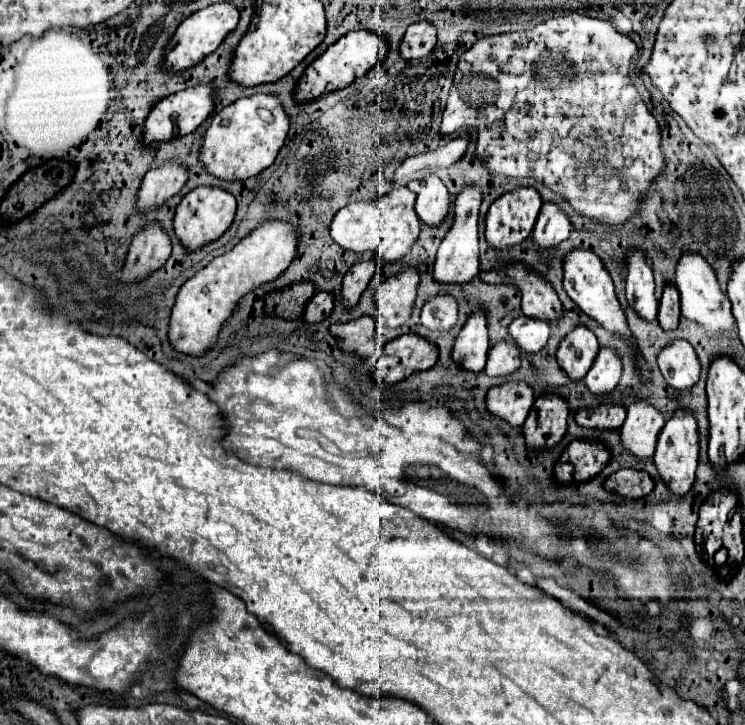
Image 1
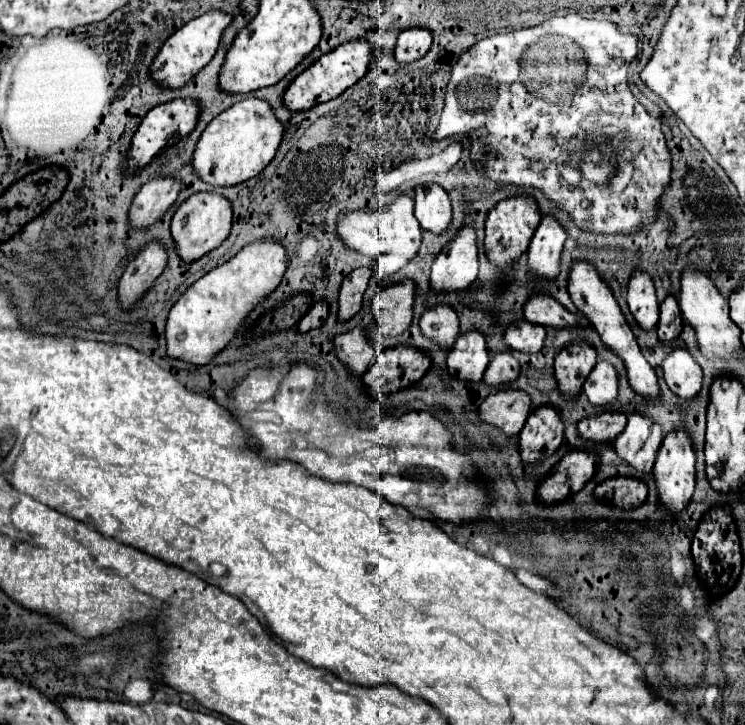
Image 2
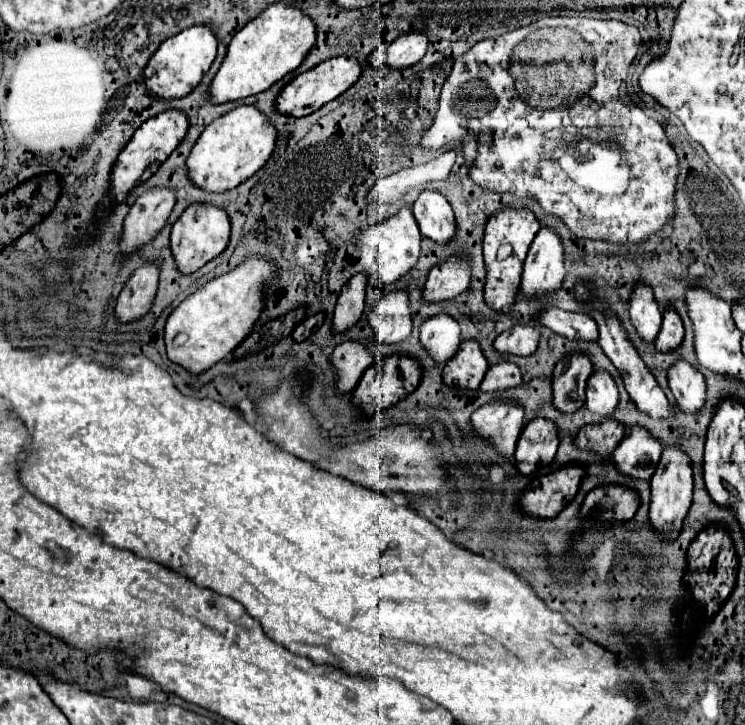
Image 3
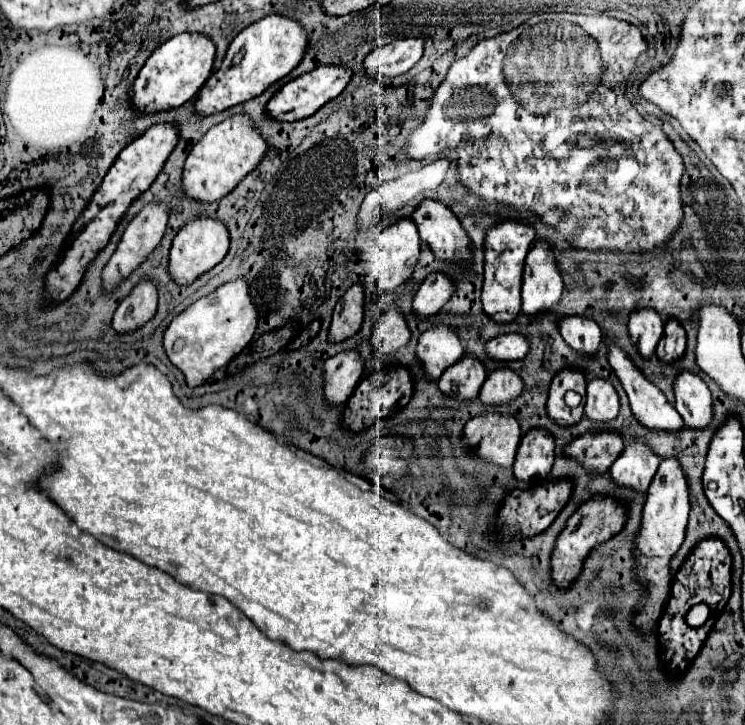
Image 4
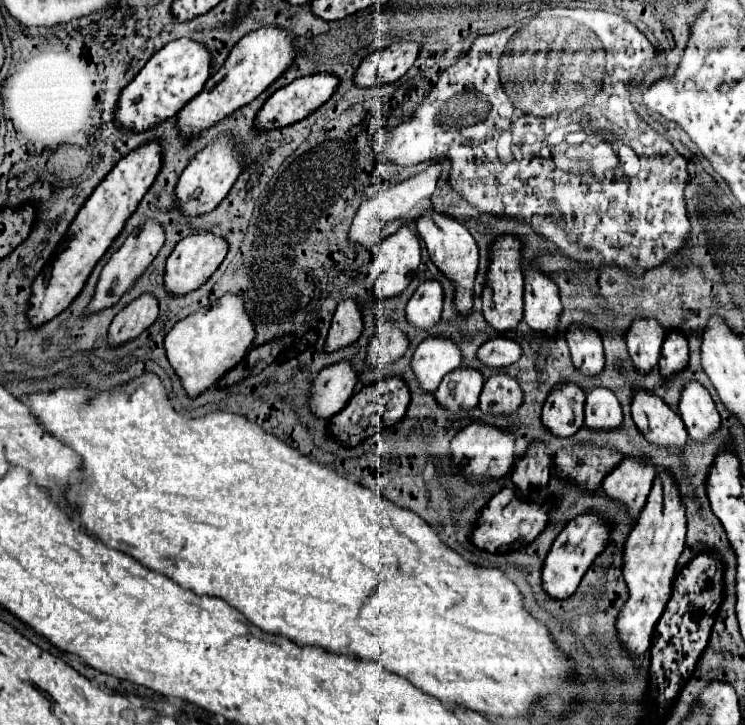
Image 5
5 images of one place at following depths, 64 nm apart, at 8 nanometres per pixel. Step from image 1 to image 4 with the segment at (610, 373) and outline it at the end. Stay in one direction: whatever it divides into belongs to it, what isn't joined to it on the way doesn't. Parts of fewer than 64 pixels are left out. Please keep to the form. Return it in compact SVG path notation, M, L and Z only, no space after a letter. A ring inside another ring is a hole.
M604 378L590 380L584 416L596 422L610 422L618 416L618 410L620 410L620 402L618 402L618 392L614 390L614 386Z

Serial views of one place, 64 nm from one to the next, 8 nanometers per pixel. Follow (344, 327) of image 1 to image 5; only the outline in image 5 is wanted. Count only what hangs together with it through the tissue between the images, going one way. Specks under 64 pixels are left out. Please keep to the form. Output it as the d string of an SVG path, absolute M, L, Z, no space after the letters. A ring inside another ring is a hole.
M340 360L320 370L310 396L312 412L320 418L330 418L338 414L338 410L342 410L354 394L356 382L358 376L350 360Z

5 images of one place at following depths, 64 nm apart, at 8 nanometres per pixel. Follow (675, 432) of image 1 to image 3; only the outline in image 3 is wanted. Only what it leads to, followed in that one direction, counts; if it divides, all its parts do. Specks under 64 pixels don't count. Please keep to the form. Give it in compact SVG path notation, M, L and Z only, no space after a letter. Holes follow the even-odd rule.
M664 446L650 484L652 484L652 498L650 498L652 524L660 530L662 538L676 538L676 530L680 530L680 522L684 520L684 514L692 504L692 488L694 488L692 460L686 454L686 450L680 446Z

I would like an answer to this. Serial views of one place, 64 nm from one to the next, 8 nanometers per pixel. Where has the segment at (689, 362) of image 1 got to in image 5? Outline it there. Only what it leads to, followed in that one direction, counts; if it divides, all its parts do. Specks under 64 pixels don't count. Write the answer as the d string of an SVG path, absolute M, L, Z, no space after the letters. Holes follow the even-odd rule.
M690 380L688 384L684 384L682 394L680 394L678 412L688 428L690 438L698 442L706 438L698 434L712 434L720 428L720 416L716 412L714 400L710 392L696 380Z

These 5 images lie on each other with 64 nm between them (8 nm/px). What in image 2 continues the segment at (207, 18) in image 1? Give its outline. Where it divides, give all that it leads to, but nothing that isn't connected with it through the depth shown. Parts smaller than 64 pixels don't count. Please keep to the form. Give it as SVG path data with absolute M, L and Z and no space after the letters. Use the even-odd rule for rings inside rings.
M208 10L200 18L194 18L194 20L186 22L160 48L158 56L154 58L154 62L150 66L152 78L156 82L164 84L166 88L180 88L180 86L184 86L184 82L188 82L188 78L192 78L192 74L196 74L196 70L204 68L212 60L212 54L216 52L216 48L220 44L222 32L230 24L232 24L232 14L228 14L224 10Z

